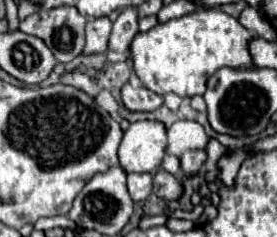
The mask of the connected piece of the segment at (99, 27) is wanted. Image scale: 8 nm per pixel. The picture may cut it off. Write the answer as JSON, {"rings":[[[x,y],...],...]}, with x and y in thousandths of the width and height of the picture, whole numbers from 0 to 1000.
{"rings":[[[386,68],[372,76],[336,76],[314,93],[314,186],[307,186],[307,228],[350,228],[386,211],[394,143],[401,143],[401,84]]]}

